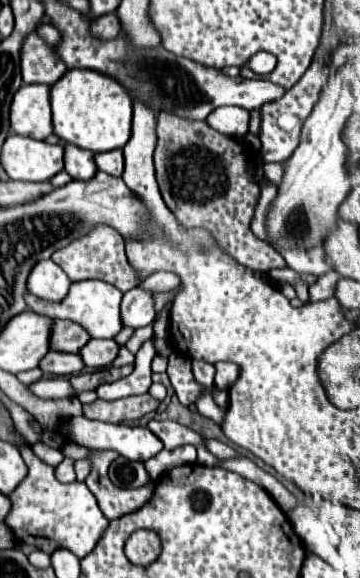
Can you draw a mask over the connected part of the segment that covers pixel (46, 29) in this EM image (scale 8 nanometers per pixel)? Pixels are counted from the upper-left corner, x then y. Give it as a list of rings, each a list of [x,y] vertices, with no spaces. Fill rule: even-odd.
[[[40,24],[38,26],[38,32],[40,32],[42,38],[46,38],[46,42],[52,44],[52,46],[58,46],[58,42],[62,42],[61,33],[51,24]]]

